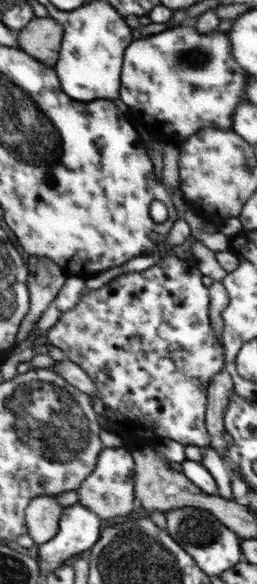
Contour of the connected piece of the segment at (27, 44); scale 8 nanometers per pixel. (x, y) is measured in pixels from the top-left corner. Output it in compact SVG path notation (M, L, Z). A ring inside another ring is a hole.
M33 17L17 35L17 47L42 64L54 68L59 59L64 25L51 17Z

